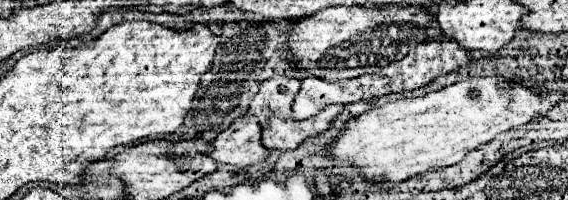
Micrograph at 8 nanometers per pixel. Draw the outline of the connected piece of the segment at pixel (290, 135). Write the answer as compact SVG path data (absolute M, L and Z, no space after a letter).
M278 75L278 77L266 79L260 85L260 91L256 93L256 97L250 101L250 107L248 107L246 115L258 117L260 127L262 127L262 145L266 149L280 149L280 151L296 149L304 139L314 137L318 133L322 133L324 129L328 129L330 119L328 121L322 121L322 117L304 119L304 121L292 119L290 105L294 101L294 97L298 95L298 91L300 91L300 81L298 79L292 79L292 77L286 77L286 75Z

